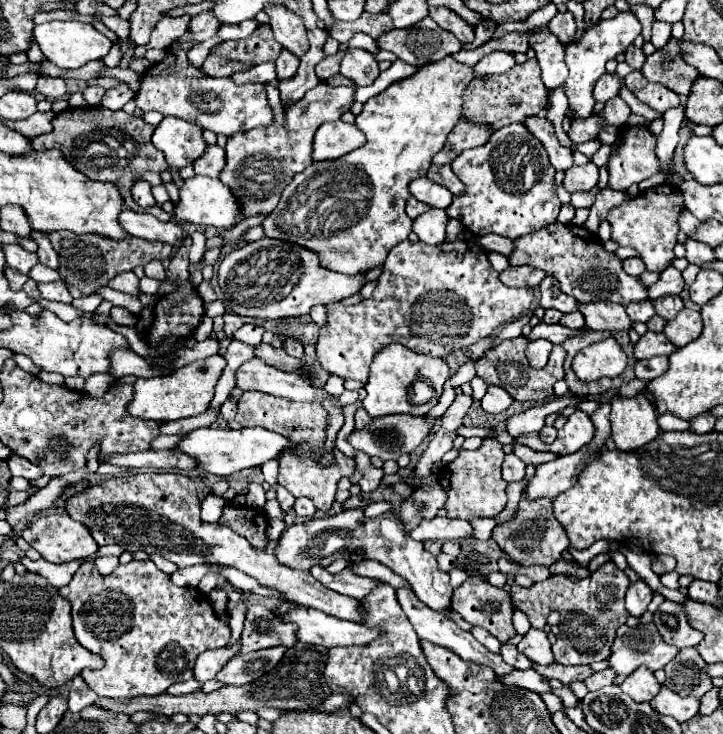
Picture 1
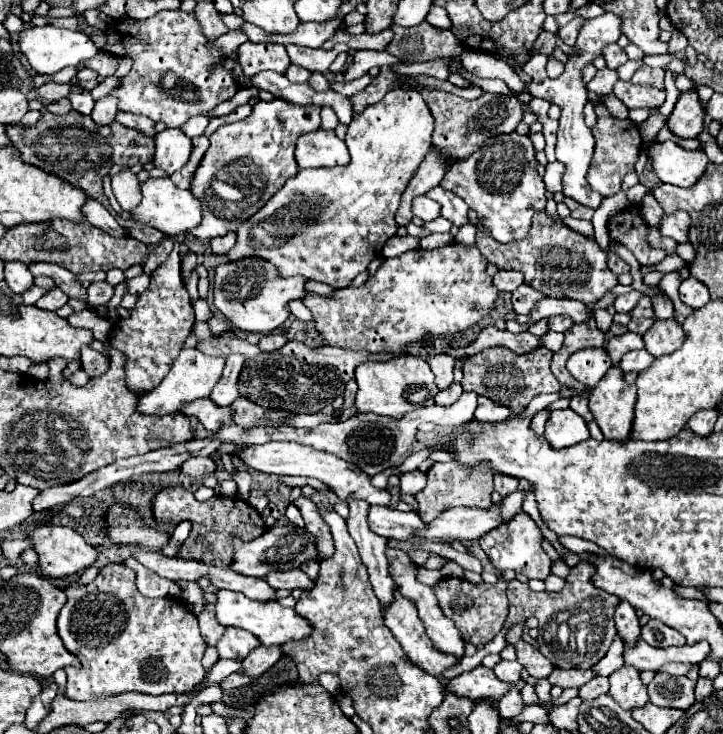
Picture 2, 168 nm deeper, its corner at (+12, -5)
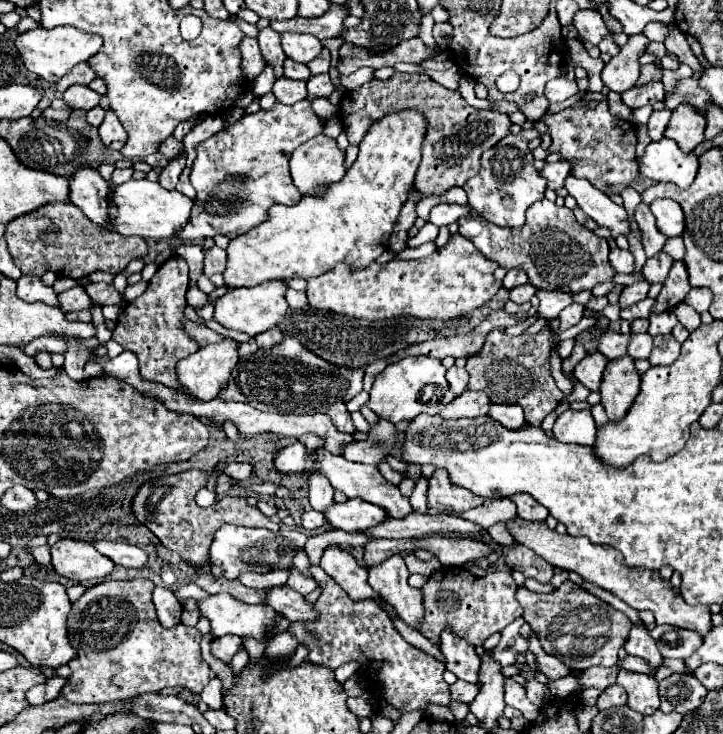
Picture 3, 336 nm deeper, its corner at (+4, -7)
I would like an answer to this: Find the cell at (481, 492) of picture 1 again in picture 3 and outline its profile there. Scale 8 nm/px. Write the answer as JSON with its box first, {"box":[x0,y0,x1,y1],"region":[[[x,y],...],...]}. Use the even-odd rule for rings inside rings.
{"box":[428,470,484,512],"region":[[[436,470],[434,476],[428,480],[428,506],[430,508],[464,512],[464,510],[480,506],[482,502],[484,498],[468,492],[466,488],[450,484],[448,472]]]}

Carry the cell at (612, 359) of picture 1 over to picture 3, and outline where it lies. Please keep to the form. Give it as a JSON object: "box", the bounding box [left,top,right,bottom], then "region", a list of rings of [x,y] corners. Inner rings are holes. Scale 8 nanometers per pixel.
{"box":[574,352,608,390],"region":[[[594,352],[594,354],[588,354],[584,356],[576,368],[574,368],[574,376],[580,384],[584,384],[588,390],[598,390],[600,388],[600,382],[602,382],[602,372],[608,364],[608,358],[600,352]]]}

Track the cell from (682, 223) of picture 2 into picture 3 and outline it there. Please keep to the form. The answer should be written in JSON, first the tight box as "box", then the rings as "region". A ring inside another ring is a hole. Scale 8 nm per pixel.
{"box":[650,198,684,238],"region":[[[668,198],[654,200],[650,210],[652,210],[654,218],[656,218],[656,228],[664,236],[672,238],[672,236],[682,234],[682,230],[684,230],[684,214],[682,214],[682,208],[674,200],[668,200]]]}

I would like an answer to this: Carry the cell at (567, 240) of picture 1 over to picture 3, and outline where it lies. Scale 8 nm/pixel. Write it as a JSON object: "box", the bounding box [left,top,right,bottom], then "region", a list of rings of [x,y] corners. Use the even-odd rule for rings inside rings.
{"box":[458,200,614,292],"region":[[[538,200],[528,208],[524,228],[500,228],[474,214],[458,220],[460,234],[468,238],[488,260],[504,268],[524,268],[530,284],[544,290],[562,288],[564,292],[590,290],[594,284],[610,282],[614,268],[608,262],[608,242],[580,226],[566,206],[556,206],[550,200]]]}

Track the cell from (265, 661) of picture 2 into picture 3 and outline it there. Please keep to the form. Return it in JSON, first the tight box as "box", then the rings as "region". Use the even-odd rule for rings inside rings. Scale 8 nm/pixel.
{"box":[266,632,300,660],"region":[[[280,632],[276,636],[272,636],[272,640],[266,646],[266,658],[270,660],[280,660],[280,658],[288,658],[294,654],[294,650],[300,644],[296,644],[296,636],[290,636],[290,632]]]}

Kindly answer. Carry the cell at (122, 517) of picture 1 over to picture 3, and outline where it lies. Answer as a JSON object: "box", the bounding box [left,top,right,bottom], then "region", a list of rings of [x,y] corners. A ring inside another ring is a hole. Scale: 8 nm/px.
{"box":[293,550,311,577],"region":[[[298,550],[298,553],[293,559],[293,565],[305,576],[311,577],[311,574],[308,570],[310,562],[303,550]]]}

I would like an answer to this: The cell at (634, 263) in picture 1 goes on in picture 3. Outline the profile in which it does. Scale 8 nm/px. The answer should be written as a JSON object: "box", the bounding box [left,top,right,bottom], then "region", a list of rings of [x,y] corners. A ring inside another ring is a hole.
{"box":[610,248,634,274],"region":[[[612,248],[610,250],[610,264],[616,272],[622,272],[622,274],[632,274],[634,272],[634,256],[628,250]]]}

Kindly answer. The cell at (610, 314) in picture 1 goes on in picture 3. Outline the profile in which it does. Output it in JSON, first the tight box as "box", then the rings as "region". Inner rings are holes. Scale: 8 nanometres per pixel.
{"box":[536,290,572,320],"region":[[[538,290],[536,296],[540,300],[538,316],[544,316],[546,320],[556,318],[566,306],[572,304],[572,298],[562,290]]]}

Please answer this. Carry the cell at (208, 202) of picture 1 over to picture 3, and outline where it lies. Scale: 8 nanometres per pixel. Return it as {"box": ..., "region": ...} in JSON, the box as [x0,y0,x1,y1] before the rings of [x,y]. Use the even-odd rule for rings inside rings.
{"box":[104,180,192,238],"region":[[[130,180],[110,190],[110,202],[116,206],[116,218],[106,220],[104,228],[114,230],[122,236],[140,236],[140,238],[174,238],[176,230],[182,228],[192,210],[192,200],[182,196],[176,190],[164,190],[158,182],[150,180]]]}

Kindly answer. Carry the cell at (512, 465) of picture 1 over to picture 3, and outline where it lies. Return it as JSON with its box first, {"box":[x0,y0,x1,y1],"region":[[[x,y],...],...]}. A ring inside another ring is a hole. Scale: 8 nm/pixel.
{"box":[512,494,548,520],"region":[[[516,494],[512,496],[512,502],[518,506],[518,516],[522,516],[524,520],[546,520],[548,516],[548,508],[538,504],[528,494]]]}

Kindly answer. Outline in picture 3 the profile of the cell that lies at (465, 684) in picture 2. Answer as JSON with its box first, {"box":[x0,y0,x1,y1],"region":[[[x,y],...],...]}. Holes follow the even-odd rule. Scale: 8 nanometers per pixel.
{"box":[450,680,480,704],"region":[[[456,680],[456,682],[450,686],[452,700],[464,702],[464,704],[470,704],[470,702],[476,698],[478,690],[480,690],[480,684],[470,684],[470,682],[464,682],[464,680]]]}

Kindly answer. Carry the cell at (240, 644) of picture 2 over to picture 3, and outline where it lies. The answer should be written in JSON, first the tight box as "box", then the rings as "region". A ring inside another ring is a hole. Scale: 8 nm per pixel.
{"box":[212,636,242,664],"region":[[[222,636],[222,638],[214,638],[212,640],[212,656],[222,660],[224,664],[228,664],[232,660],[232,656],[240,650],[242,640],[240,636]]]}

